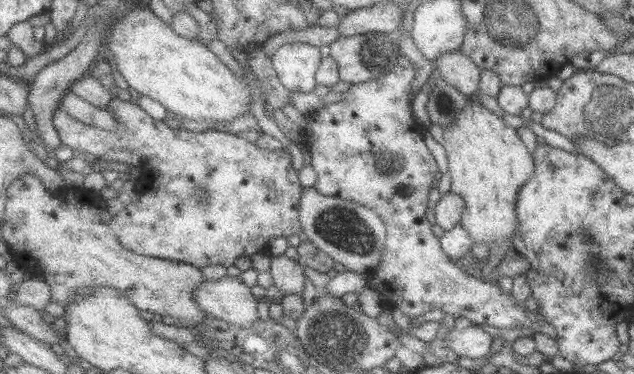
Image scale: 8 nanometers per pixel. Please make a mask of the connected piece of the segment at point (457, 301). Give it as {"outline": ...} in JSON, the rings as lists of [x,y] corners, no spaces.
{"outline":[[[400,55],[395,63],[395,66],[390,72],[384,74],[382,78],[376,80],[371,80],[370,82],[365,82],[362,84],[352,84],[347,92],[342,93],[342,100],[337,103],[328,105],[320,110],[305,115],[306,120],[308,120],[308,126],[311,132],[310,141],[310,153],[312,157],[312,166],[317,173],[317,181],[314,187],[322,192],[324,195],[336,196],[343,200],[352,201],[354,203],[362,204],[366,208],[372,208],[381,220],[385,223],[385,247],[383,250],[383,257],[381,258],[381,263],[375,267],[370,274],[368,274],[367,285],[372,291],[376,291],[382,297],[382,301],[389,309],[400,309],[404,315],[409,318],[418,317],[430,311],[432,309],[440,309],[449,318],[465,317],[467,320],[474,324],[485,323],[496,329],[520,329],[525,335],[530,335],[534,339],[534,334],[527,333],[526,329],[530,329],[533,321],[537,319],[543,319],[541,313],[536,311],[529,312],[526,310],[524,303],[518,303],[513,299],[512,294],[502,293],[500,286],[495,282],[484,282],[480,278],[475,278],[470,274],[466,273],[464,269],[459,267],[457,263],[452,263],[449,257],[442,251],[440,242],[438,238],[432,234],[430,223],[426,220],[426,208],[430,207],[431,204],[428,201],[428,191],[430,191],[430,185],[435,178],[438,178],[439,174],[437,171],[436,163],[430,155],[428,149],[426,149],[422,132],[426,130],[426,127],[420,125],[416,119],[412,116],[411,103],[408,102],[408,95],[410,95],[410,83],[414,79],[414,69],[413,65],[403,56]]]}

